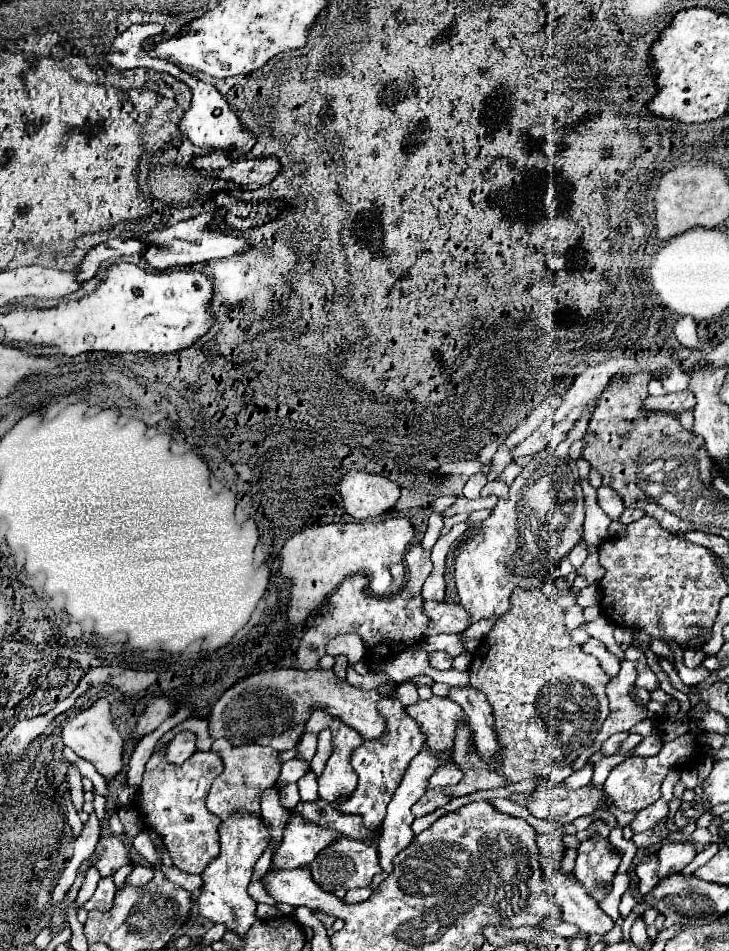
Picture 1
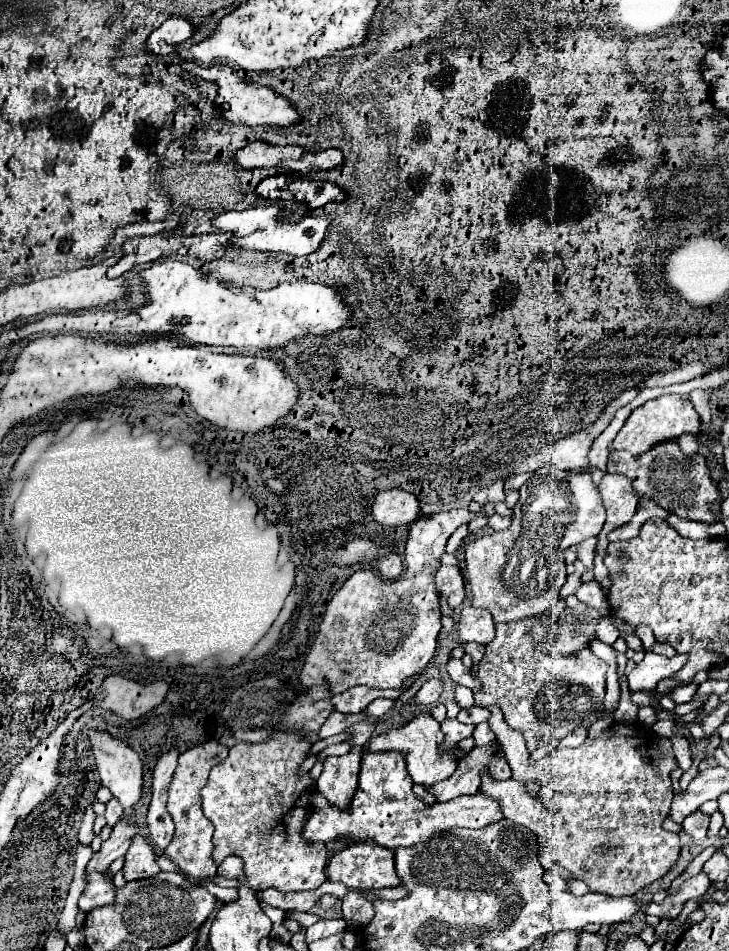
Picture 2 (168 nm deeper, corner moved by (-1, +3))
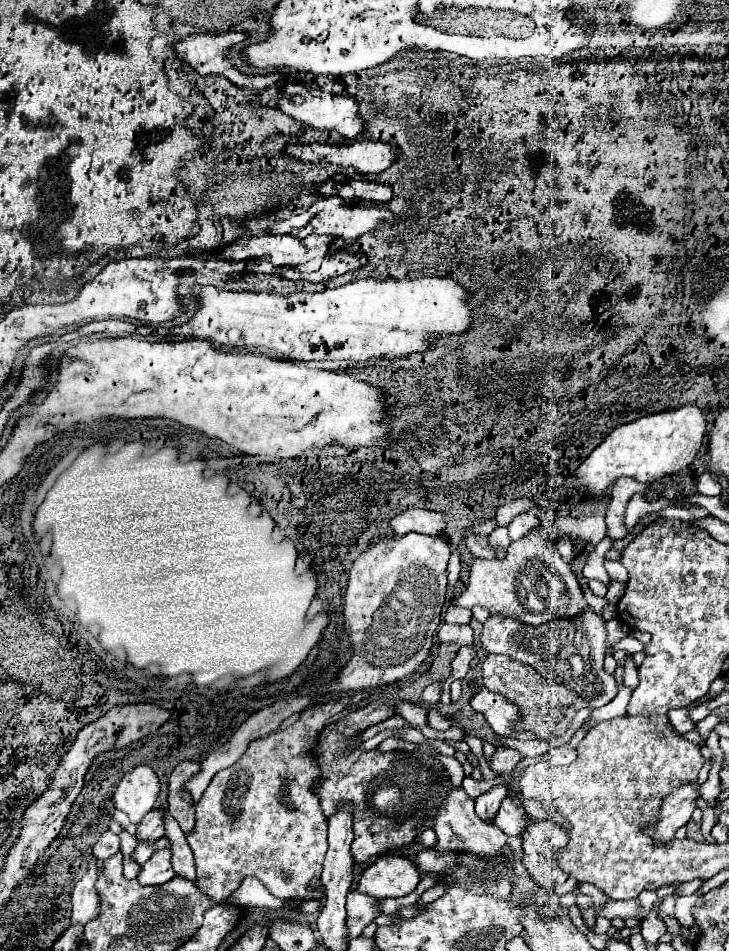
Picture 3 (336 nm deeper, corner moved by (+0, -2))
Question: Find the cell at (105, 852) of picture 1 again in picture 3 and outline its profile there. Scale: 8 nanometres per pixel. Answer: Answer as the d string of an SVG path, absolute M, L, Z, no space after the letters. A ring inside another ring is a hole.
M157 849L149 861L141 865L141 871L137 873L137 881L141 885L161 885L175 877L175 871L171 867L171 851L169 849Z

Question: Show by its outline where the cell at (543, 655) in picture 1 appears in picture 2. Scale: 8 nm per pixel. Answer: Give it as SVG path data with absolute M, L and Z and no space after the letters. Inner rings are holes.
M554 612L544 614L540 618L530 618L524 622L504 622L496 624L496 638L486 646L486 654L478 664L478 680L482 682L482 692L474 694L476 704L498 704L506 724L512 730L518 730L524 734L528 750L536 750L540 746L550 744L552 740L562 740L566 734L574 732L578 726L594 724L600 710L602 710L602 696L604 696L604 674L606 674L606 662L594 656L592 650L582 650L576 656L552 656L538 650L530 638L530 628L534 622L542 618L550 618Z

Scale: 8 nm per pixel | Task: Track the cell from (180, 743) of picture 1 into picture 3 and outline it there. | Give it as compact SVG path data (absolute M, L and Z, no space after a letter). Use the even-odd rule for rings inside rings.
M165 809L165 819L163 819L163 827L165 827L165 839L169 841L169 849L171 849L171 863L173 863L173 871L189 881L195 881L195 861L193 861L193 851L185 839L185 833L181 831L179 823L171 817L171 813Z

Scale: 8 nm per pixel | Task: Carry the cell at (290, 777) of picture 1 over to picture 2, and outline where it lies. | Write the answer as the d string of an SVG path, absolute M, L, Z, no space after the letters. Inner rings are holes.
M346 742L330 745L317 755L317 759L323 759L325 758L325 756L329 756L329 755L341 756L347 754L352 747L353 745L350 745Z

